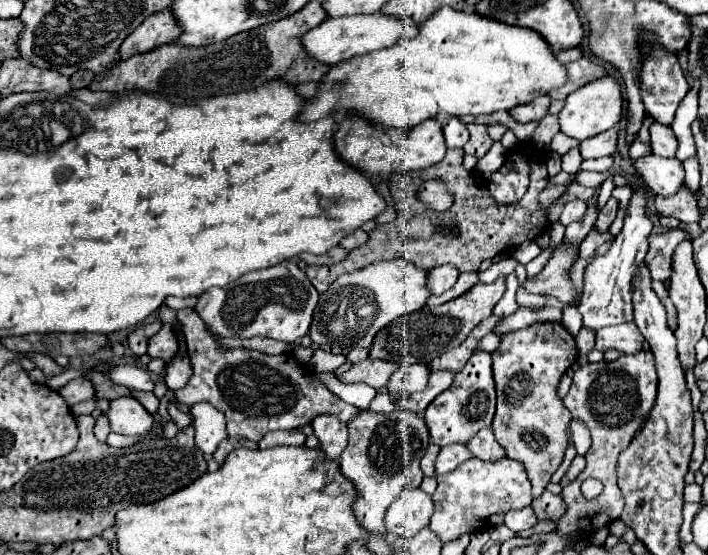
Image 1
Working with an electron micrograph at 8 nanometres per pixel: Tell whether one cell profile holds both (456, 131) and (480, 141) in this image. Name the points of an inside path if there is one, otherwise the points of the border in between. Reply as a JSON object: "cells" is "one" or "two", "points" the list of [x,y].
{"cells":"two","points":[[462,149],[465,146],[465,143],[470,139],[470,133],[467,129],[466,124]]}

